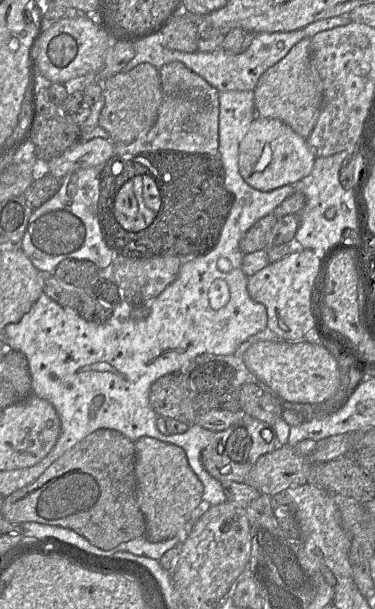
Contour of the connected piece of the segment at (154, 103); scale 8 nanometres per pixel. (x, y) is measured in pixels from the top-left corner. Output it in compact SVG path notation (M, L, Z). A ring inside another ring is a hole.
M141 63L130 71L121 71L102 82L104 107L100 113L99 123L110 135L112 142L129 143L146 134L158 119L163 93L159 70L150 63Z

